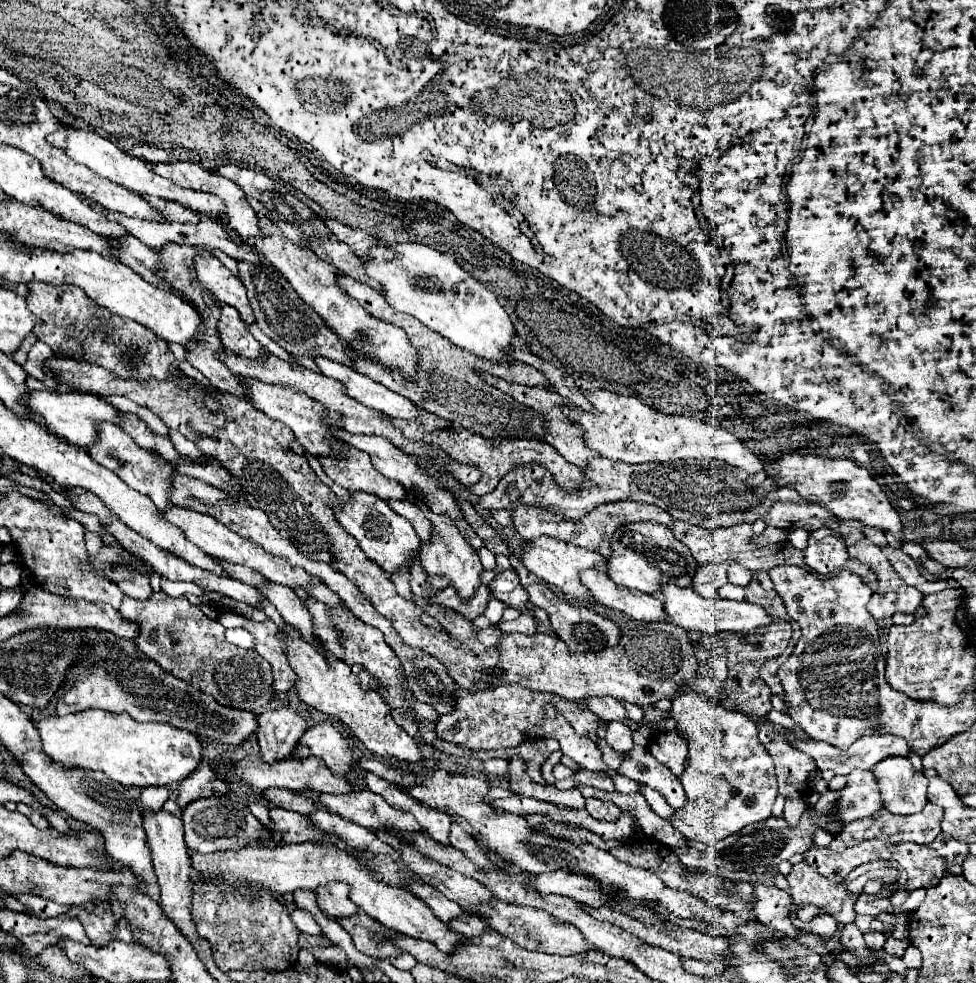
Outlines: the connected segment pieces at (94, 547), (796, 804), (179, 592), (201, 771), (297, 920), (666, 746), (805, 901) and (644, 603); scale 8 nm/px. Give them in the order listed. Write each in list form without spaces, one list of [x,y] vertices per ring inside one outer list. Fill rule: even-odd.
[[[85,529],[85,543],[87,543],[87,551],[89,551],[89,555],[93,555],[93,557],[97,557],[97,555],[105,549],[103,539],[101,539],[97,533],[87,531],[87,529]]]
[[[803,799],[787,801],[787,803],[785,803],[785,811],[783,811],[783,819],[787,821],[789,827],[795,829],[795,827],[799,825],[799,819],[801,819],[801,815],[805,813],[805,809],[807,809],[807,803],[805,803]]]
[[[161,579],[161,589],[167,595],[171,595],[171,597],[183,597],[187,593],[191,593],[195,597],[203,595],[203,589],[199,585],[193,585],[193,583],[187,583],[187,581],[167,581],[167,579]]]
[[[199,767],[193,775],[189,775],[181,785],[179,785],[179,813],[185,807],[185,803],[191,803],[193,799],[201,799],[201,797],[213,797],[213,795],[223,795],[227,793],[229,787],[225,785],[223,779],[217,779],[215,773],[209,767]]]
[[[293,909],[293,911],[289,911],[289,917],[293,919],[293,923],[295,923],[295,927],[299,931],[309,933],[309,935],[321,935],[319,925],[317,925],[317,921],[313,919],[313,915],[309,911],[305,911],[305,909]]]
[[[677,731],[653,733],[647,749],[661,765],[671,769],[673,775],[679,777],[685,771],[685,767],[687,767],[687,743]]]
[[[805,861],[791,867],[791,873],[787,875],[787,883],[795,907],[817,905],[825,913],[829,913],[839,923],[839,927],[855,923],[857,913],[853,905],[859,895],[851,893],[847,889],[847,883],[829,881],[813,867],[809,867],[809,863]]]
[[[583,571],[581,581],[585,583],[585,587],[589,587],[593,597],[601,605],[623,611],[631,619],[655,623],[655,621],[665,621],[667,617],[665,607],[657,597],[627,587],[617,587],[617,583],[609,579],[609,575],[601,575],[599,571]]]

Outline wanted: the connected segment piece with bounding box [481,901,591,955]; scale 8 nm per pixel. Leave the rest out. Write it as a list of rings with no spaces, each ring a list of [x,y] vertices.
[[[489,903],[489,907],[481,909],[481,917],[489,923],[491,929],[499,931],[503,937],[515,941],[519,947],[527,951],[541,951],[541,953],[551,953],[551,955],[583,955],[591,949],[591,945],[585,941],[581,931],[573,925],[559,925],[553,923],[553,919],[537,909],[529,907],[517,907],[509,903]]]

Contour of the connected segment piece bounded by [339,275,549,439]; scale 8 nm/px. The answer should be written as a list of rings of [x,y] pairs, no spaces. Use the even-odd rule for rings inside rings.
[[[339,275],[339,283],[341,283],[341,289],[347,291],[351,297],[355,297],[373,317],[387,321],[391,325],[403,327],[409,335],[409,341],[419,349],[419,355],[421,355],[421,363],[419,363],[421,365],[421,379],[417,379],[417,381],[409,381],[409,379],[397,375],[397,371],[385,371],[385,367],[377,367],[377,363],[371,363],[371,361],[361,359],[361,357],[357,357],[357,361],[353,363],[355,371],[369,375],[373,381],[389,387],[391,391],[395,391],[407,399],[413,399],[413,403],[425,407],[425,411],[441,415],[443,419],[449,419],[451,423],[459,423],[465,429],[469,429],[471,433],[483,435],[485,439],[543,439],[545,437],[545,419],[541,413],[517,403],[511,395],[505,395],[503,391],[489,385],[479,375],[479,371],[483,371],[483,373],[489,373],[493,377],[507,379],[511,383],[547,389],[549,381],[541,371],[535,371],[535,367],[521,365],[517,361],[513,361],[509,367],[501,367],[497,363],[477,359],[475,355],[461,351],[459,347],[453,347],[453,343],[449,343],[445,337],[437,335],[435,331],[429,331],[417,319],[393,309],[387,303],[385,295],[371,289],[369,285],[353,281],[345,275]],[[485,409],[487,409],[487,413],[485,413]]]

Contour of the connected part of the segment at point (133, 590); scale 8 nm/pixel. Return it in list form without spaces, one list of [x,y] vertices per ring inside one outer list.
[[[133,573],[129,581],[119,581],[117,587],[133,599],[147,599],[153,593],[151,585],[149,585],[149,577],[147,575],[137,575],[137,573]]]

